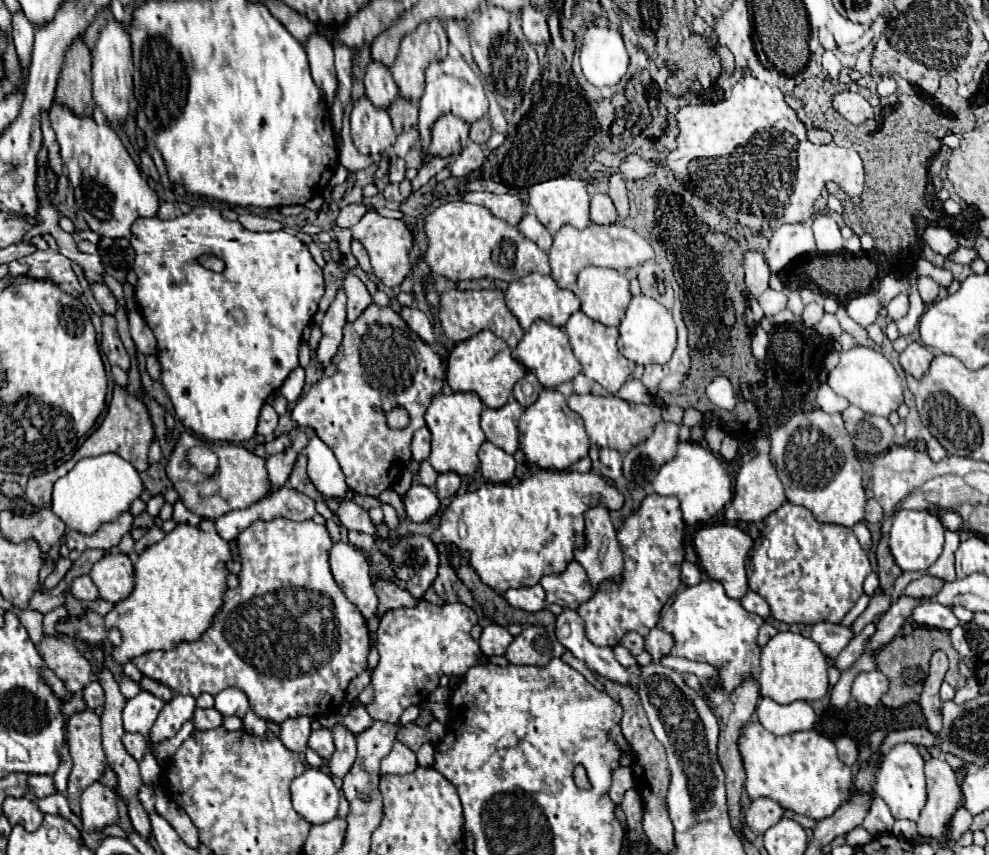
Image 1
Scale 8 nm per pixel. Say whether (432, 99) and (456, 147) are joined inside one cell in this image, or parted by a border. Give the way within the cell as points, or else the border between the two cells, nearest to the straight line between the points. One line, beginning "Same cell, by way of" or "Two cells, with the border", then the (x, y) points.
Two cells, with the border (427, 151), (431, 141), (432, 125), (442, 115), (452, 113), (452, 115), (460, 117), (460, 119), (469, 124)

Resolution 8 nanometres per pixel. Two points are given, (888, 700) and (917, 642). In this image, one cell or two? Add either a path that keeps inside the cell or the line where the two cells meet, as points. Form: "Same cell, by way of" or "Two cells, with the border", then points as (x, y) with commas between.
Same cell, by way of (910, 671)

